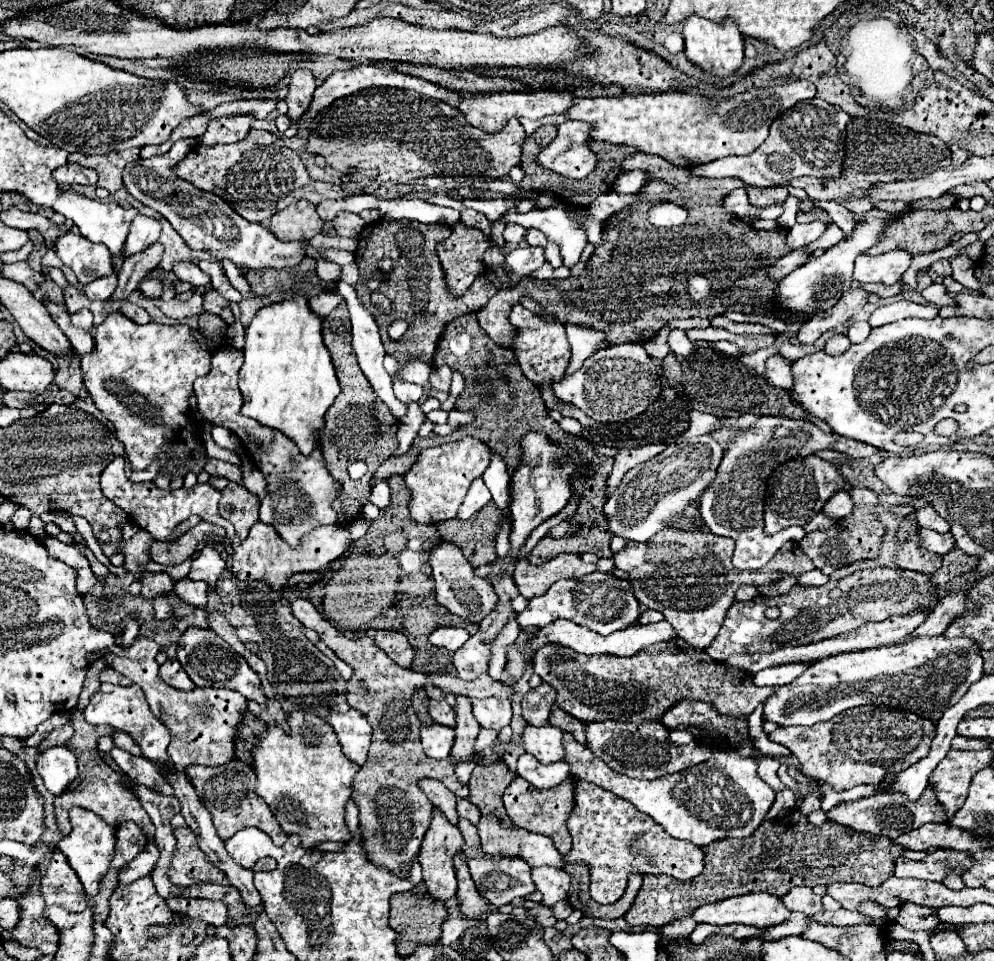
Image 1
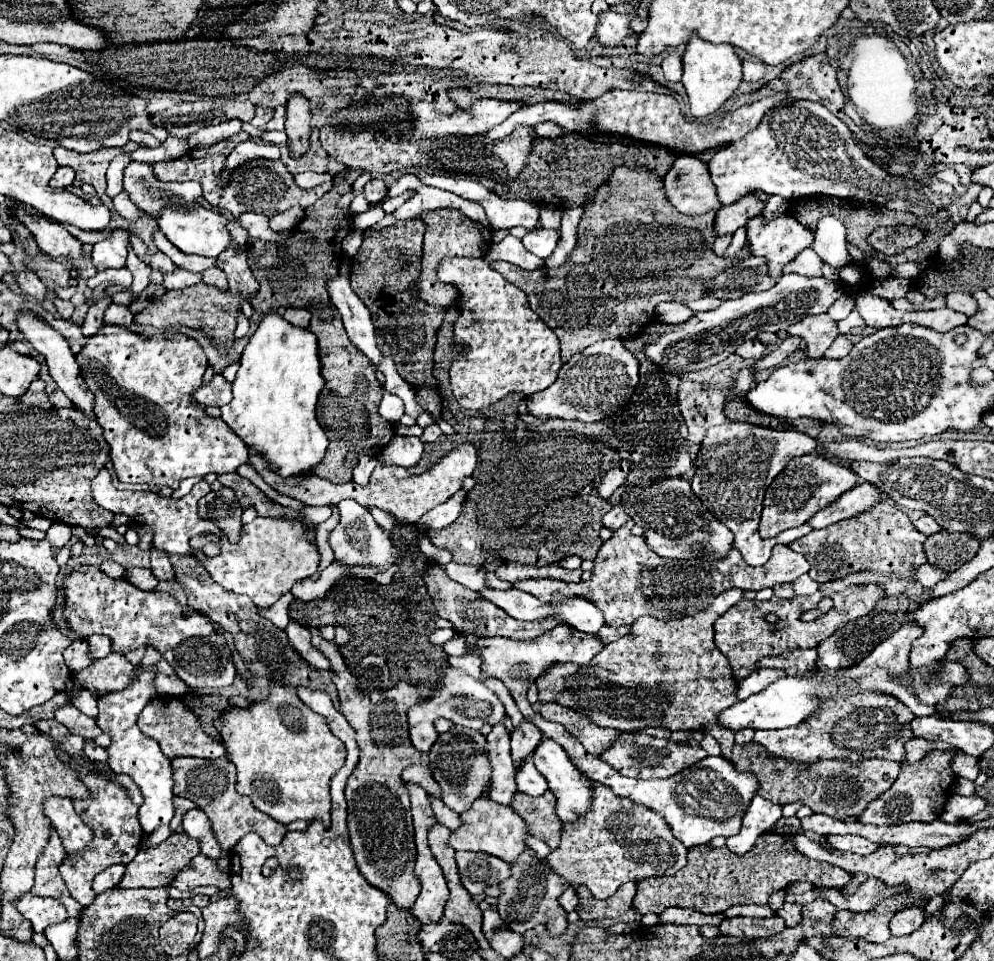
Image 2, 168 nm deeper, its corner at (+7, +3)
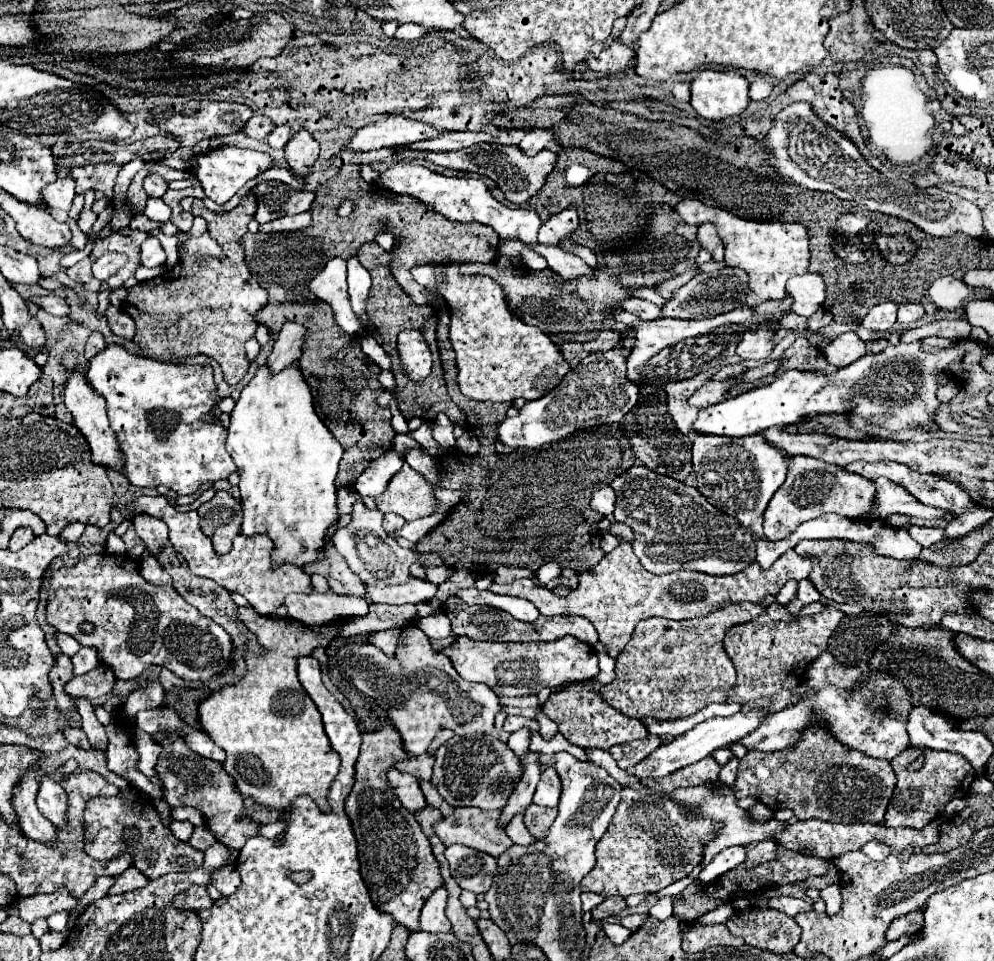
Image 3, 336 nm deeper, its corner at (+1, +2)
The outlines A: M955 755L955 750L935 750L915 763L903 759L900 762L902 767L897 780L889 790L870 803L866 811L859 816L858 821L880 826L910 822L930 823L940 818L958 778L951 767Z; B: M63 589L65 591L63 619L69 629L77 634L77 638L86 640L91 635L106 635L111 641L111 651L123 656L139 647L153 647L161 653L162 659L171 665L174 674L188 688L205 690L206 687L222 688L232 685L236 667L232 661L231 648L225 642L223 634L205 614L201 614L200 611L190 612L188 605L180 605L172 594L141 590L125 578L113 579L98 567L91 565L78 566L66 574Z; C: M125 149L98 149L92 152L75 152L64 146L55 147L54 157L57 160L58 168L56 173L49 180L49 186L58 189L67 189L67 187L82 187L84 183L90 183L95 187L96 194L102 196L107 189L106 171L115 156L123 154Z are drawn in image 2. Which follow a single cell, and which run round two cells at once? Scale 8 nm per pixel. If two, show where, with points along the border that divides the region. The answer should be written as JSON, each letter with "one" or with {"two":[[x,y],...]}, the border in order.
{"A":"one","B":"one","C":{"two":[[58,166],[68,166],[72,170],[74,173],[72,183]]}}

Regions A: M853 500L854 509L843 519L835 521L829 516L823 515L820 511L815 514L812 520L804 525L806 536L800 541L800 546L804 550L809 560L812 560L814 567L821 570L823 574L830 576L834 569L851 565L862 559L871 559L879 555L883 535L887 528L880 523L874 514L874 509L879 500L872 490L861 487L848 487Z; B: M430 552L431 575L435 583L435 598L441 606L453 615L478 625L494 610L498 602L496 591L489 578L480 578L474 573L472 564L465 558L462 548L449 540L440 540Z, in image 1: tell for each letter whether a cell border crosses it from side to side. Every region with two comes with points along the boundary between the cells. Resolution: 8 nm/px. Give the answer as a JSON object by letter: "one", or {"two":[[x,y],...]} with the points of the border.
{"A":{"two":[[835,521],[826,529],[809,532]]},"B":"one"}

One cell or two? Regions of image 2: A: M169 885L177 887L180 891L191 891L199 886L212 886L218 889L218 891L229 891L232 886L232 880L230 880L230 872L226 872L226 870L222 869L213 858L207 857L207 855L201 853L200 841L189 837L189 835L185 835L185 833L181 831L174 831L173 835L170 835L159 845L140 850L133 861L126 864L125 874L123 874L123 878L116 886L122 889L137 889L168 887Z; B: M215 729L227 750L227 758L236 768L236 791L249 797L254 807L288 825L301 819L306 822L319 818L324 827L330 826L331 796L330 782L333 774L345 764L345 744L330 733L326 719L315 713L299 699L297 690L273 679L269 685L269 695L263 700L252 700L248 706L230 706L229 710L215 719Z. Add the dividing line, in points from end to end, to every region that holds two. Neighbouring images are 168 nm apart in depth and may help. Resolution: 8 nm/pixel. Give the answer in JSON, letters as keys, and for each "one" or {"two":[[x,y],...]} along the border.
{"A":{"two":[[201,853],[185,864],[172,877],[169,881],[170,884]]},"B":"one"}

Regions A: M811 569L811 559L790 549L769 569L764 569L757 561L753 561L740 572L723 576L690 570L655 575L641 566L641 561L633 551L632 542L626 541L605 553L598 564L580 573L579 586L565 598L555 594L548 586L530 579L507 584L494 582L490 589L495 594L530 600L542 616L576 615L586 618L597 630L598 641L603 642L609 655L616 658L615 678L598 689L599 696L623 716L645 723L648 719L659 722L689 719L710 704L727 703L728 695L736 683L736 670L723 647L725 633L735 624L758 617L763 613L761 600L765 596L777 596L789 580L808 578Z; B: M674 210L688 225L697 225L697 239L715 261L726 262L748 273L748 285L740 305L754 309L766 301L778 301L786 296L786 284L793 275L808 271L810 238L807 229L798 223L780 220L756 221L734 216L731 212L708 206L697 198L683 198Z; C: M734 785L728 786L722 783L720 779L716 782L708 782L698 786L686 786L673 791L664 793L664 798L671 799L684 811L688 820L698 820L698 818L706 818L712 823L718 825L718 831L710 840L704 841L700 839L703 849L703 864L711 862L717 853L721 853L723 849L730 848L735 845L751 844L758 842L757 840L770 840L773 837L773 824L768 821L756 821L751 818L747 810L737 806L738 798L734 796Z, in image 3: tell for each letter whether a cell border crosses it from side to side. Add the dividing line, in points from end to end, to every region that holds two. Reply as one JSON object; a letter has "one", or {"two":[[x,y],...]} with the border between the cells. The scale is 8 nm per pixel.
{"A":{"two":[[760,603],[745,600],[728,603],[688,619],[660,616],[643,619],[616,658]]},"B":{"two":[[698,226],[706,221],[711,222],[715,226],[719,239],[723,243],[724,259]]},"C":"one"}

